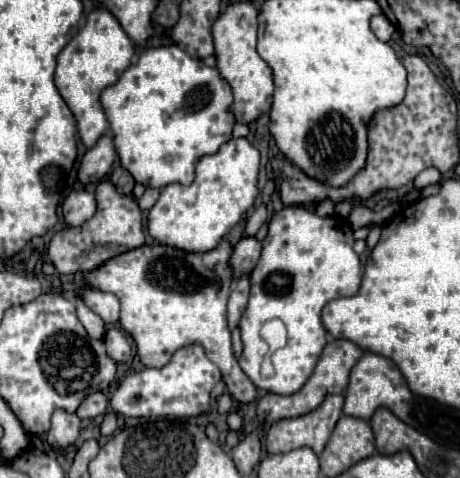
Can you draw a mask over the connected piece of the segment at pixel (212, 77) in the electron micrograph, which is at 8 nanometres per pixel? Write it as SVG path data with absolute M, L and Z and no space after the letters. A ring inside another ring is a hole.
M177 45L149 47L141 51L139 61L131 65L115 85L101 93L101 103L113 131L121 165L145 187L165 187L169 183L191 185L197 161L205 155L215 155L219 147L231 139L235 125L235 117L229 111L233 103L229 83L215 67L207 67L201 59L187 55Z

